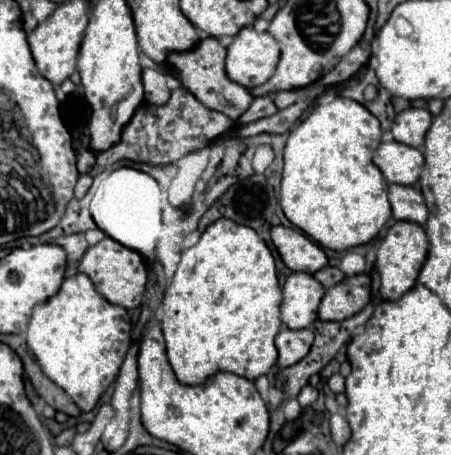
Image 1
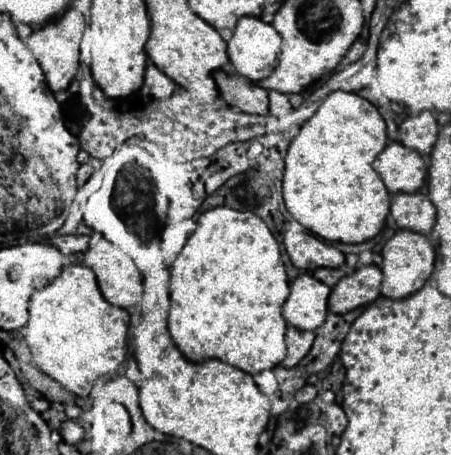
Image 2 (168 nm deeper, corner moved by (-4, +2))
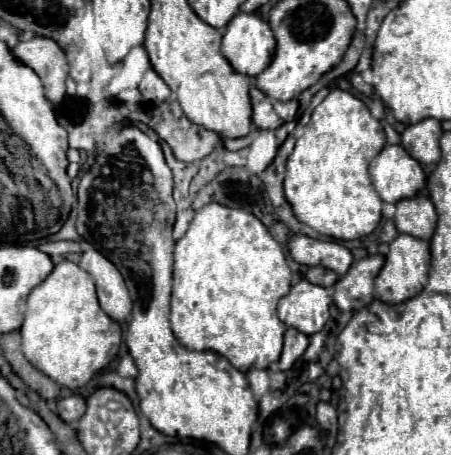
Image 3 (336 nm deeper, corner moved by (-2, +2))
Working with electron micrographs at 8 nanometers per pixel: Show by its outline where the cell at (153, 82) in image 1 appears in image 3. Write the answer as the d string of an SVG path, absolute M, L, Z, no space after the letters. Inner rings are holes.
M148 68L148 72L144 74L138 90L150 102L168 102L168 100L172 100L170 88L166 86L166 82L152 68Z

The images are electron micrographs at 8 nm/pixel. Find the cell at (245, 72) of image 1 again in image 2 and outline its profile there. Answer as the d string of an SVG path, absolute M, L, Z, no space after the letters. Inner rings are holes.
M246 16L238 20L234 36L228 42L228 58L240 76L260 82L272 74L280 46L280 34L272 24Z

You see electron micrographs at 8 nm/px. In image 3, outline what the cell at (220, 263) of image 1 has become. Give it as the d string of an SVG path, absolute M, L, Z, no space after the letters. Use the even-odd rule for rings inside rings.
M210 202L196 210L188 232L174 248L174 286L170 324L178 342L190 350L212 350L228 358L242 372L250 368L268 368L280 358L286 324L276 314L278 300L290 292L292 271L288 268L283 247L272 238L266 226L242 208L228 208Z

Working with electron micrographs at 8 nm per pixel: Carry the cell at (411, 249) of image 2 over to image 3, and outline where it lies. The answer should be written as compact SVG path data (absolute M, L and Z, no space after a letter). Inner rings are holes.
M398 234L390 242L386 264L376 278L376 298L386 304L400 304L414 298L418 292L422 292L422 288L428 282L428 268L430 268L430 244L410 234Z

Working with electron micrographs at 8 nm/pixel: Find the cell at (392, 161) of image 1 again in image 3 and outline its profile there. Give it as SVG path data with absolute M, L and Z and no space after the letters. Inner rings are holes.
M384 146L370 162L370 178L380 198L390 204L416 196L426 182L422 166L402 146Z

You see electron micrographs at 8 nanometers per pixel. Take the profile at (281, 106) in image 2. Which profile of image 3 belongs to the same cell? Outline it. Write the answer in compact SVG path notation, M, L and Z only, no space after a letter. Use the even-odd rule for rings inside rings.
M288 100L288 102L274 102L274 110L276 114L284 120L284 122L292 122L296 118L296 112L298 112L298 100Z

